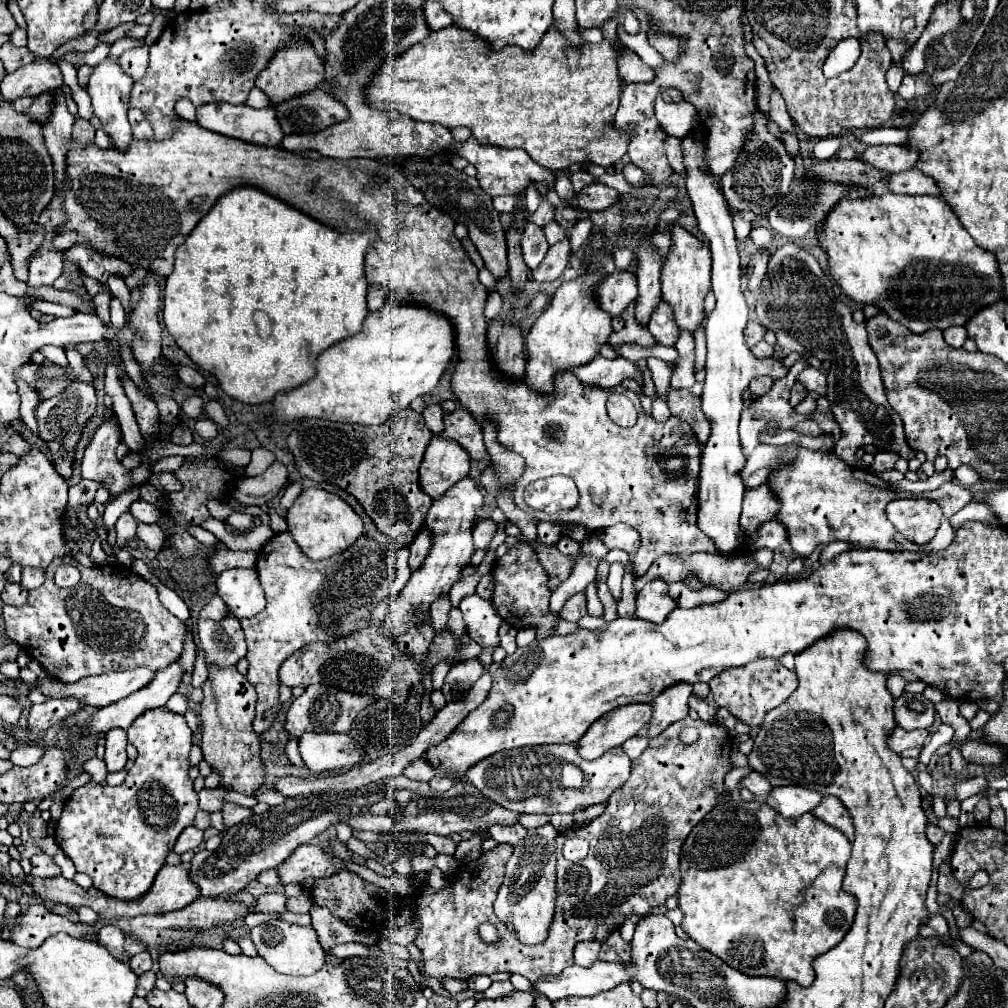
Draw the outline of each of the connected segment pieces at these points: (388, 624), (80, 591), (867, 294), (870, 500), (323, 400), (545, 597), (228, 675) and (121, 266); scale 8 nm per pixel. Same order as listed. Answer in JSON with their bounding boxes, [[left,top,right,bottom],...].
[[382,477,482,641],[4,559,186,683],[822,193,1004,333],[768,447,936,555],[270,301,454,425],[491,543,558,639],[200,665,264,795],[64,245,132,283]]

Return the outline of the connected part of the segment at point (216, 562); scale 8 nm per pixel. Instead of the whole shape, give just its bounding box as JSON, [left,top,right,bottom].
[210,547,258,573]

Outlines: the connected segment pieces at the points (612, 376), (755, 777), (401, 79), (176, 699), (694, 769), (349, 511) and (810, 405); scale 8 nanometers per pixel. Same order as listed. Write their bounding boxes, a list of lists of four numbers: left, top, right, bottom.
[[574,355,642,387],[740,771,772,803],[368,23,632,171],[164,693,188,715],[414,717,732,981],[286,487,364,561],[796,391,818,415]]

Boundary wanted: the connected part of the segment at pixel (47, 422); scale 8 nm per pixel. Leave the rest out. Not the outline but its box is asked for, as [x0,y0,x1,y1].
[36,381,96,479]

